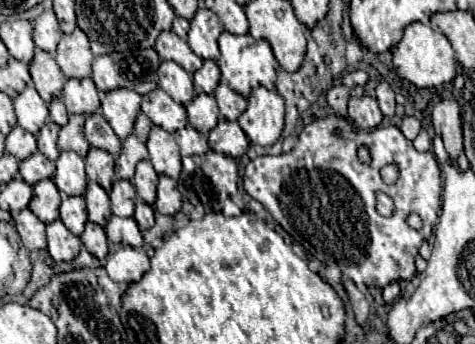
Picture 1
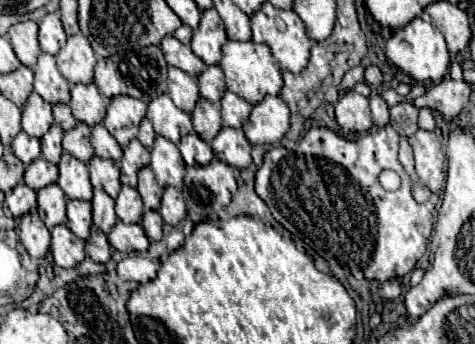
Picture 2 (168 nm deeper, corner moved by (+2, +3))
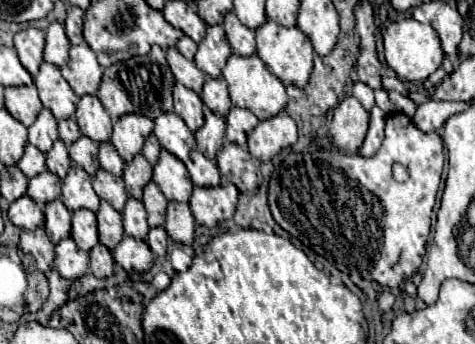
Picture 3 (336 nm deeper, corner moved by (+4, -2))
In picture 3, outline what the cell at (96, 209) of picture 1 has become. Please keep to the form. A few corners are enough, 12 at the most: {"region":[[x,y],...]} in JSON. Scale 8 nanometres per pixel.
{"region":[[106,201],[96,213],[100,243],[110,251],[122,241],[122,215]]}

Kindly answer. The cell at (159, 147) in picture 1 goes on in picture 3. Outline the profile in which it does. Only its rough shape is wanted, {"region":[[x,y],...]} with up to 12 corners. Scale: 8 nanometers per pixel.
{"region":[[162,149],[152,177],[168,201],[188,201],[186,165]]}

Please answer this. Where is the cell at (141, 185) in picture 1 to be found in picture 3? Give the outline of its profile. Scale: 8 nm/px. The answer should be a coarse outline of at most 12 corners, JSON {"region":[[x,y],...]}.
{"region":[[158,185],[144,187],[144,203],[150,227],[162,227],[168,201]]}

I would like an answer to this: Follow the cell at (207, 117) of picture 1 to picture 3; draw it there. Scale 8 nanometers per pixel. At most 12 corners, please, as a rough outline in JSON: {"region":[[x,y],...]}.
{"region":[[204,109],[198,151],[214,159],[224,145],[226,121]]}

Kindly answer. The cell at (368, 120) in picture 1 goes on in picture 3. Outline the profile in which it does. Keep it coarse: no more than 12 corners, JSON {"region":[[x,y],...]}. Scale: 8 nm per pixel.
{"region":[[348,95],[334,109],[334,145],[358,153],[368,111]]}

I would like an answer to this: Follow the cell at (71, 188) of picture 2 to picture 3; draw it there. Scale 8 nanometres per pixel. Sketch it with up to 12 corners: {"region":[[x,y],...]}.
{"region":[[80,165],[70,167],[62,185],[68,211],[96,213],[100,197],[92,177]]}

